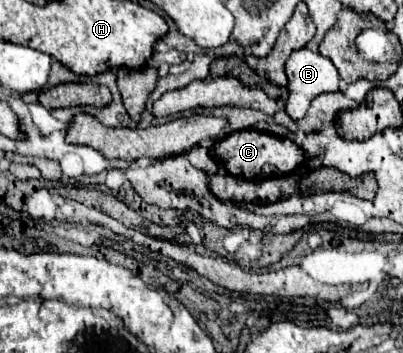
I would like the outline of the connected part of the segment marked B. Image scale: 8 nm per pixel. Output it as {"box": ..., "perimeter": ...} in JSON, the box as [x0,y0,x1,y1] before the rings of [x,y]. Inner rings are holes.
{"box":[286,49,340,121],"perimeter":[[[296,49],[286,61],[286,77],[290,97],[286,101],[286,113],[298,121],[308,111],[308,105],[320,93],[338,91],[340,75],[334,63],[310,49]]]}

